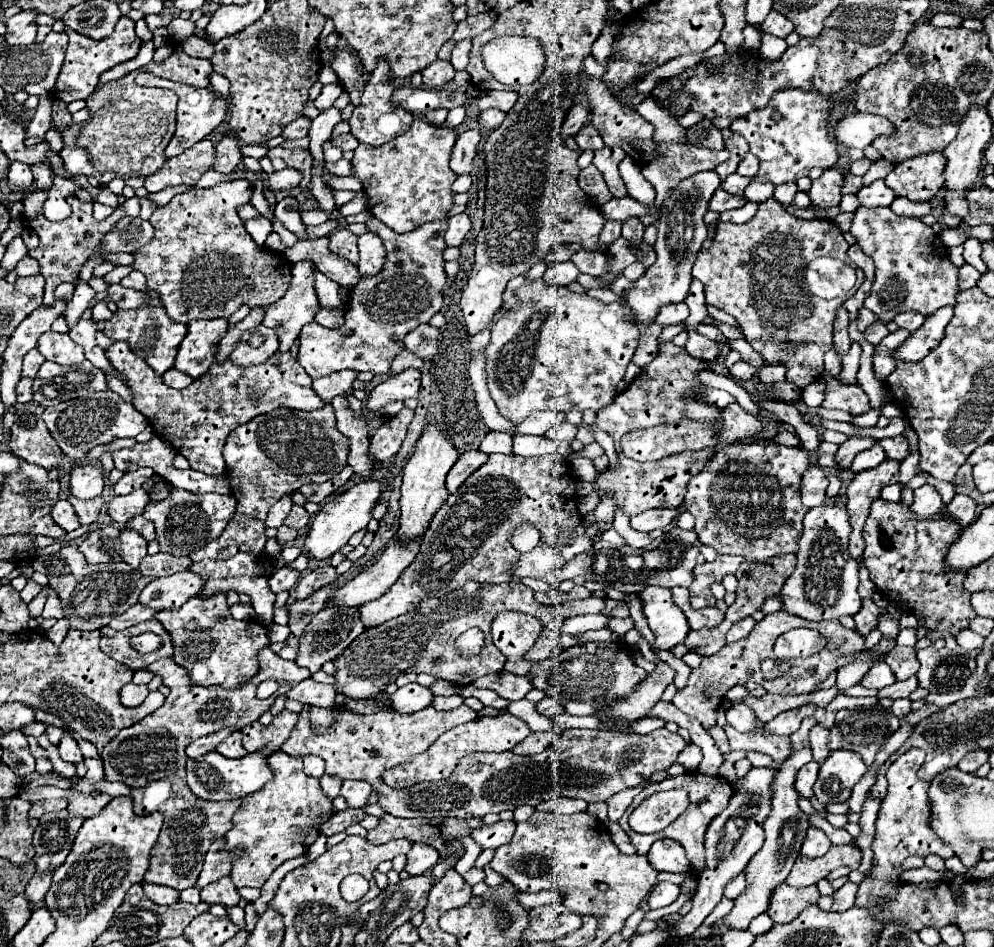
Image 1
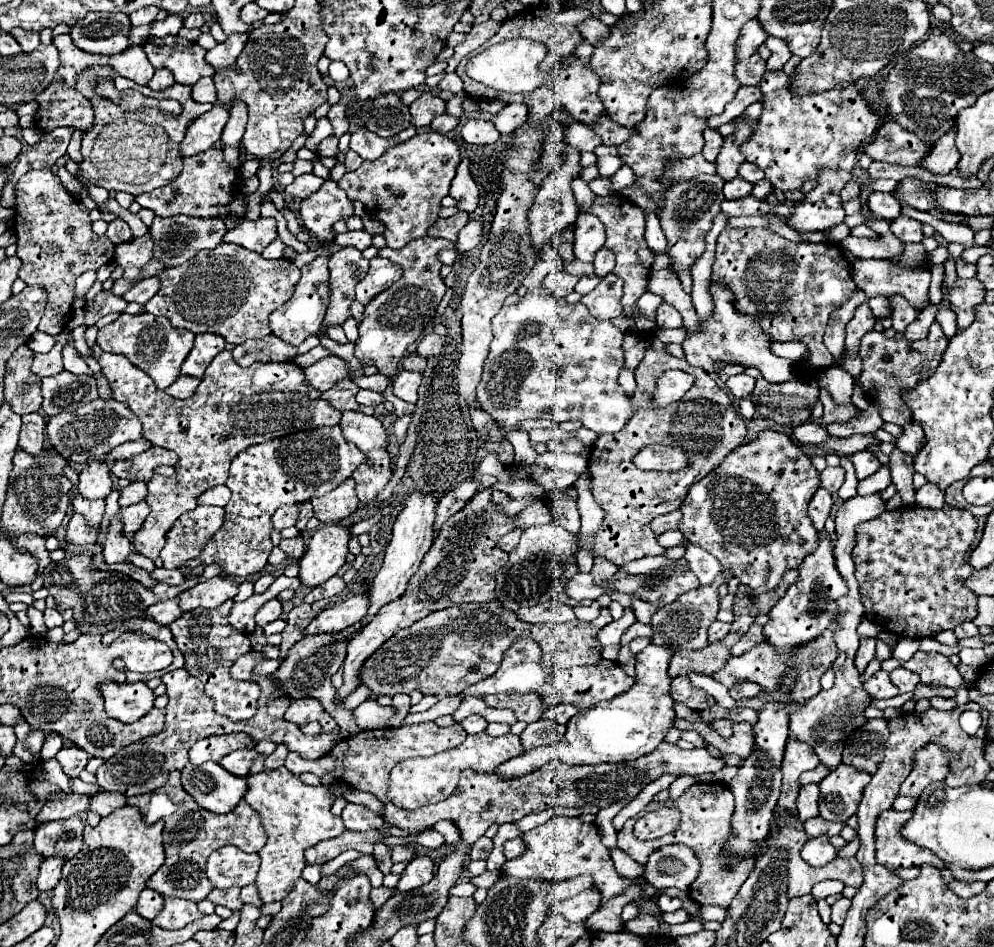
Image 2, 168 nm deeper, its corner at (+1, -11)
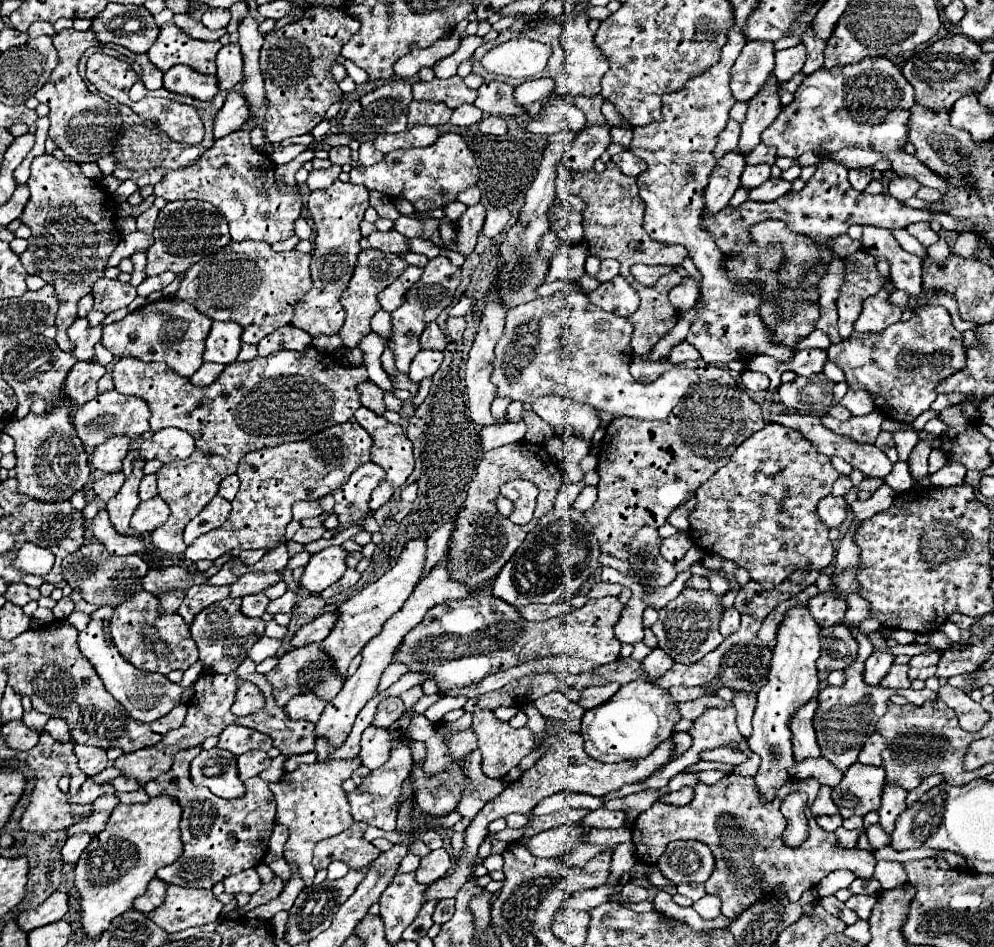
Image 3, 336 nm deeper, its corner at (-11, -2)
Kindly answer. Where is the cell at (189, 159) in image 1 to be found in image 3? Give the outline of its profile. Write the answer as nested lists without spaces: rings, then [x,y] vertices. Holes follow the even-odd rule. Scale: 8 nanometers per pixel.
[[[236,130],[204,152],[204,156],[188,168],[172,170],[154,186],[154,194],[172,200],[208,200],[230,224],[232,242],[264,240],[268,244],[286,240],[294,234],[294,224],[302,214],[298,186],[276,180],[274,164],[268,154],[258,152],[250,144],[250,130]]]

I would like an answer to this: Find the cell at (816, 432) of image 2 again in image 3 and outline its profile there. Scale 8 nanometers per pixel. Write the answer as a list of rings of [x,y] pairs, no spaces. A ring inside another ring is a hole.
[[[876,409],[868,416],[860,416],[860,418],[850,418],[846,422],[838,422],[832,416],[822,416],[822,424],[826,428],[830,428],[836,434],[848,436],[854,442],[860,444],[874,444],[876,436],[881,432],[881,424],[884,419],[882,412]]]

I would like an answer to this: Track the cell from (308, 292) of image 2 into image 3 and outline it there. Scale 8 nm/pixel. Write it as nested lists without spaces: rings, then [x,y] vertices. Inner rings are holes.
[[[334,180],[330,188],[314,190],[310,194],[308,212],[316,224],[316,242],[314,242],[312,262],[310,262],[314,286],[304,296],[304,300],[296,304],[292,324],[308,332],[312,338],[338,334],[344,324],[346,312],[340,304],[340,296],[352,278],[356,258],[362,252],[360,222],[364,220],[366,208],[368,208],[368,190],[364,186],[354,186],[350,182]]]

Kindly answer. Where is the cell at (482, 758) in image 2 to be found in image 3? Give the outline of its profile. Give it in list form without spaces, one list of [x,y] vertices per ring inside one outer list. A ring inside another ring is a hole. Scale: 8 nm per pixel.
[[[478,710],[472,714],[472,730],[478,738],[478,748],[482,752],[482,772],[488,778],[504,778],[524,756],[534,748],[532,732],[524,728],[512,728],[508,722],[502,722],[494,716],[492,710]]]

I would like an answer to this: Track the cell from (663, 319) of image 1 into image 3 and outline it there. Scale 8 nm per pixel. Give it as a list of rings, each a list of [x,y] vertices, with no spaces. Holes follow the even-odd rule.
[[[686,276],[678,286],[670,290],[670,302],[678,312],[686,312],[696,304],[698,294],[700,294],[700,282],[694,280],[692,276]]]

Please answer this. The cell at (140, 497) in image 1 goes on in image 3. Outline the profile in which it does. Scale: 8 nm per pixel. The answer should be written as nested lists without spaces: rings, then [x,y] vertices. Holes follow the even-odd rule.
[[[154,496],[154,498],[138,504],[136,512],[132,514],[130,526],[136,532],[146,534],[146,532],[152,532],[156,526],[162,526],[168,516],[170,516],[168,504],[160,496]]]

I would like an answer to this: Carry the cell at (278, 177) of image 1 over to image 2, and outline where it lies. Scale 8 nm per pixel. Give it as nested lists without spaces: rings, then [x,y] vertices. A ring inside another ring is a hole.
[[[308,173],[308,175],[300,175],[300,177],[296,177],[294,183],[290,183],[288,187],[284,187],[284,191],[286,191],[288,195],[292,195],[292,197],[304,199],[304,197],[308,197],[310,193],[318,191],[322,183],[324,183],[324,179],[316,177],[314,173]]]

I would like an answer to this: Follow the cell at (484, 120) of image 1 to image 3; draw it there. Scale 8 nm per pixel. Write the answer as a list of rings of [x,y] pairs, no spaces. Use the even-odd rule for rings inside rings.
[[[488,116],[488,118],[484,118],[484,120],[480,120],[480,132],[482,134],[494,134],[494,136],[502,136],[502,134],[506,134],[508,132],[508,128],[506,128],[506,122],[502,120],[502,118],[498,118],[498,116]]]

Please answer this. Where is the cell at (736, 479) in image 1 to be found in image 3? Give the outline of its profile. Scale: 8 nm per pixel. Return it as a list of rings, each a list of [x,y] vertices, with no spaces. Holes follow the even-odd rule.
[[[766,424],[760,432],[754,432],[748,440],[744,440],[744,442],[736,448],[736,452],[732,454],[730,462],[728,462],[726,466],[722,466],[710,480],[706,480],[706,482],[696,490],[696,508],[694,508],[694,512],[690,514],[690,538],[692,538],[694,546],[698,546],[700,550],[704,550],[704,552],[710,550],[712,554],[718,554],[718,556],[722,556],[722,558],[726,558],[726,560],[736,562],[740,568],[746,568],[746,570],[750,572],[750,578],[752,578],[754,582],[758,582],[764,590],[770,590],[770,588],[778,586],[782,580],[786,580],[786,578],[788,578],[794,570],[798,570],[798,568],[824,570],[824,568],[830,566],[830,562],[834,560],[834,546],[832,546],[832,542],[828,540],[828,526],[822,524],[822,520],[820,520],[818,514],[816,514],[816,504],[818,504],[824,496],[830,494],[832,484],[834,484],[834,480],[836,480],[838,476],[840,476],[840,474],[834,470],[830,458],[818,454],[816,448],[814,448],[808,440],[804,440],[804,436],[802,436],[800,432],[796,432],[796,430],[792,430],[792,428],[786,428],[786,426],[780,426],[780,424]]]

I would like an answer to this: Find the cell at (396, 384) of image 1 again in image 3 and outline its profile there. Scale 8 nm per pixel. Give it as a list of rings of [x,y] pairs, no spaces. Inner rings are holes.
[[[420,350],[410,364],[410,378],[414,382],[422,382],[424,378],[432,376],[440,368],[442,358],[444,356],[438,350]]]

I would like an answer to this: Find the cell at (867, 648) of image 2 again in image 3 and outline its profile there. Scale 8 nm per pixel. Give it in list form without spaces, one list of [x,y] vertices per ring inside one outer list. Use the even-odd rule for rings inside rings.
[[[872,652],[872,656],[864,664],[864,682],[868,686],[880,686],[880,680],[888,674],[888,668],[892,666],[894,656],[888,652]]]

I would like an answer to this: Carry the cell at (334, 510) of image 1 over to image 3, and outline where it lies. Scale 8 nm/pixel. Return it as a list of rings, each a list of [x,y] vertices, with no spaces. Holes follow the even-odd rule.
[[[330,546],[318,554],[312,554],[298,586],[310,594],[320,594],[324,588],[338,582],[346,572],[346,554],[348,552],[340,546]]]

